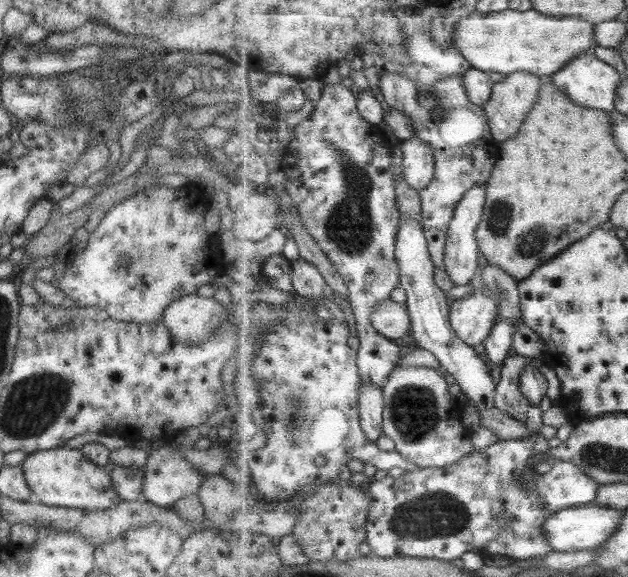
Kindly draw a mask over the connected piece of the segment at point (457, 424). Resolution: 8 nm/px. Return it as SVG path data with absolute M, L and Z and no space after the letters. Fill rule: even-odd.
M397 366L383 386L385 433L396 442L396 449L420 468L443 468L475 451L472 432L463 424L463 408L449 395L442 373L437 368Z

